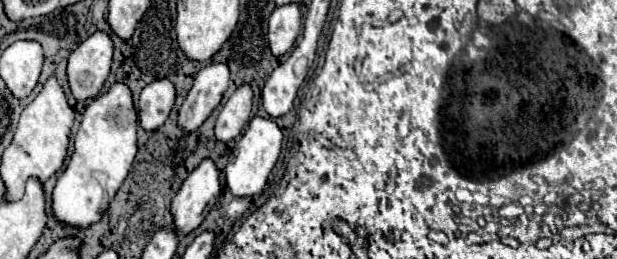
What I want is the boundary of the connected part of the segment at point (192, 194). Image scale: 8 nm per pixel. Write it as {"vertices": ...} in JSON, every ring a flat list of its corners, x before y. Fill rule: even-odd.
{"vertices":[[203,160,171,200,173,230,187,236,199,228,211,206,217,202,219,194,219,172,211,160]]}

